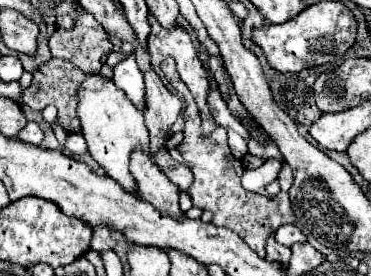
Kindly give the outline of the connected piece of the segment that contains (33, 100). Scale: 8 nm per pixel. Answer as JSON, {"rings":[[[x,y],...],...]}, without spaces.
{"rings":[[[50,58],[50,62],[38,66],[32,74],[32,84],[24,92],[22,100],[28,106],[54,104],[58,108],[58,120],[64,130],[80,132],[76,116],[76,92],[86,72],[76,70],[70,62]]]}

